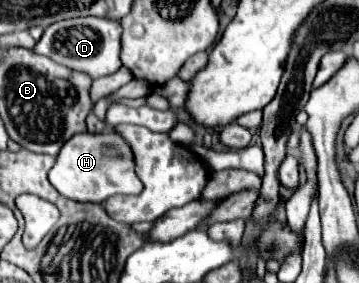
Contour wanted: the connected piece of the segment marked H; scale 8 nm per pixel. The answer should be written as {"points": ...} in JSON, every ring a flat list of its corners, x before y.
{"points":[[105,129,105,133,79,133,77,137,71,137,57,155,57,163,49,171,49,181,63,197,93,203,103,203,119,193,137,195,143,191,143,183,135,173,133,151,115,129]]}

